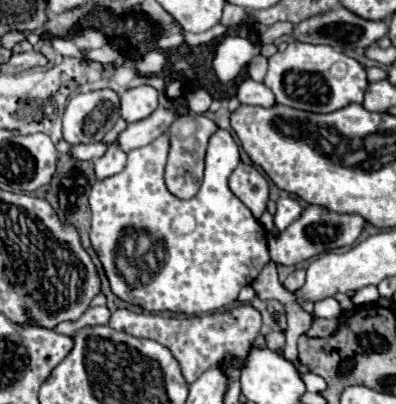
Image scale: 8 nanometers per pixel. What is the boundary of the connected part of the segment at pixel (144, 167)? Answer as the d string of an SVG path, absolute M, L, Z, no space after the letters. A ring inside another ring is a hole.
M218 129L212 135L212 141L206 153L202 187L198 195L194 195L188 201L174 197L164 185L164 165L166 165L168 147L170 147L168 135L164 133L148 145L140 149L132 149L132 153L128 153L128 165L116 177L94 183L88 196L90 211L92 211L90 241L102 261L112 293L118 299L154 313L160 313L160 311L184 313L184 315L212 313L216 309L222 309L234 303L240 289L244 285L250 285L260 275L262 267L268 265L270 255L266 247L268 243L266 231L256 221L252 211L240 205L240 199L228 187L228 175L240 163L238 145L234 143L228 131ZM120 261L134 267L134 275L130 277L124 275L118 267Z

